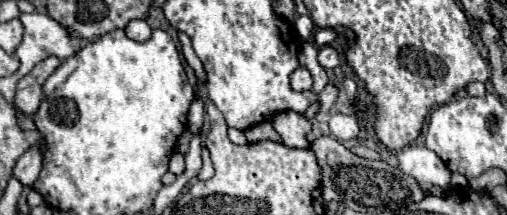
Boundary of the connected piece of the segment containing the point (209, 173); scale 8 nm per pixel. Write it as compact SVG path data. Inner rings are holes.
M202 148L202 168L198 172L198 180L208 180L214 176L214 168L212 168L212 162L210 162L210 156L206 152L206 148Z

